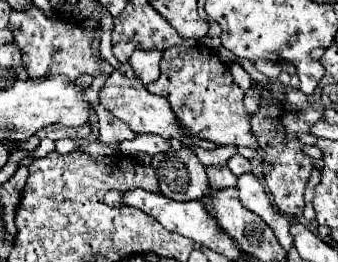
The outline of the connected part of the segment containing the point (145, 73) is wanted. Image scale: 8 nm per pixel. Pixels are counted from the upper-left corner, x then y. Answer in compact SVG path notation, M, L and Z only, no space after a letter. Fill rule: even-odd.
M135 50L129 58L133 64L133 70L137 70L137 76L143 84L151 84L159 76L159 60L163 52L161 50Z

